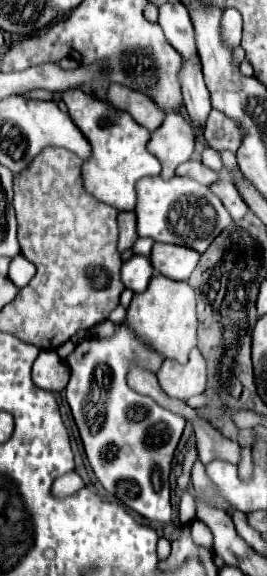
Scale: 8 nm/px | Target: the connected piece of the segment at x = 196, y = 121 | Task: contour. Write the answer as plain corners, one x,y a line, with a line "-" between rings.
199,55
183,59
183,65
179,69
179,83
183,91
185,113
191,117
193,125
201,127
211,111
211,101
209,101
209,91
201,75

